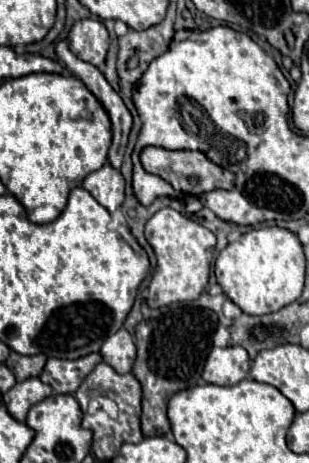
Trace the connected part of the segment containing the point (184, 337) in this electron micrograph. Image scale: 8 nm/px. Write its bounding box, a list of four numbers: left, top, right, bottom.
[132,304,218,436]

